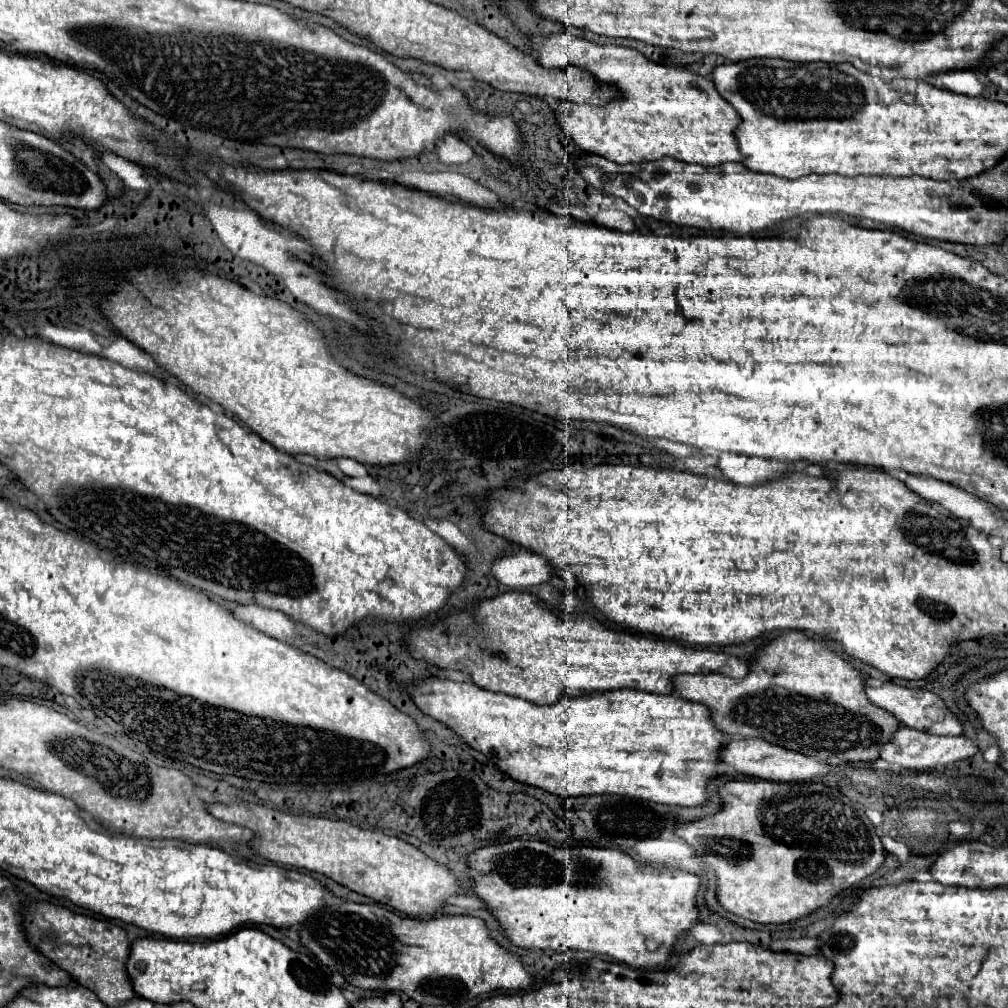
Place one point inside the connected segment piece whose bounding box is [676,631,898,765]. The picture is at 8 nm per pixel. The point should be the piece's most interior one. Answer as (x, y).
(799, 694)

